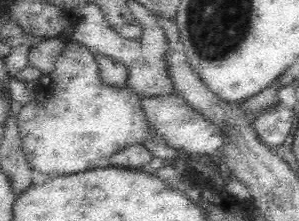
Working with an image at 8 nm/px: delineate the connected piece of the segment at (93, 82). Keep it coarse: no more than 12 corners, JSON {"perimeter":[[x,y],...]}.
{"perimeter":[[71,40],[19,108],[29,166],[69,175],[151,142],[141,95]]}

